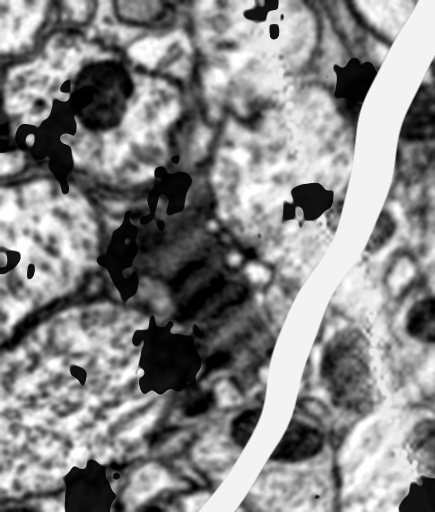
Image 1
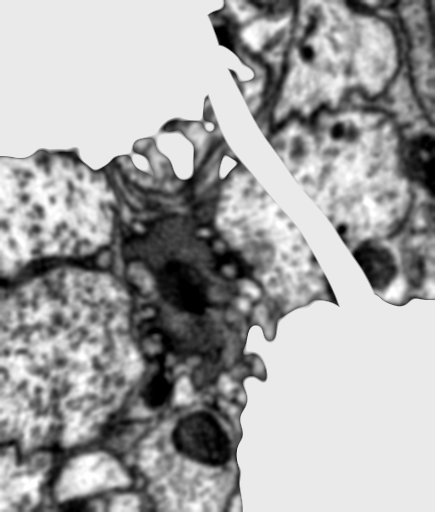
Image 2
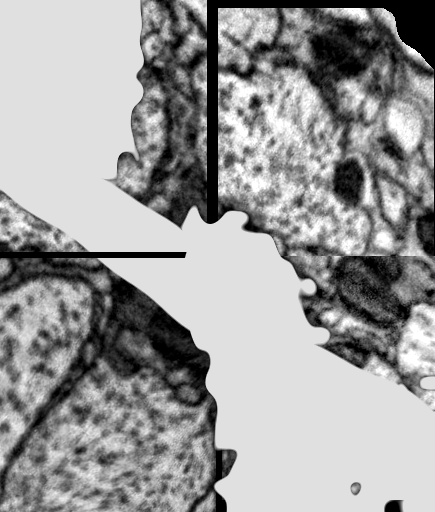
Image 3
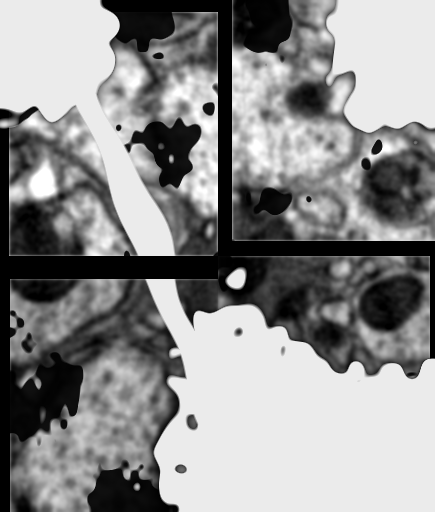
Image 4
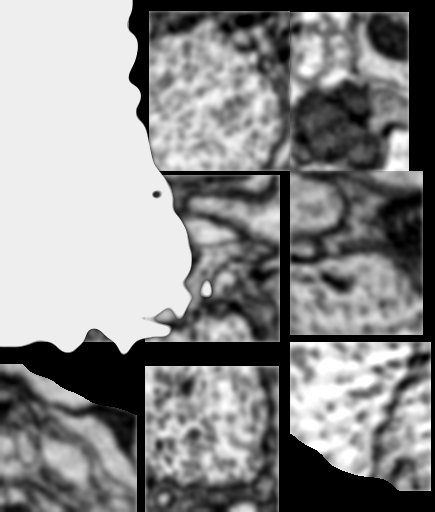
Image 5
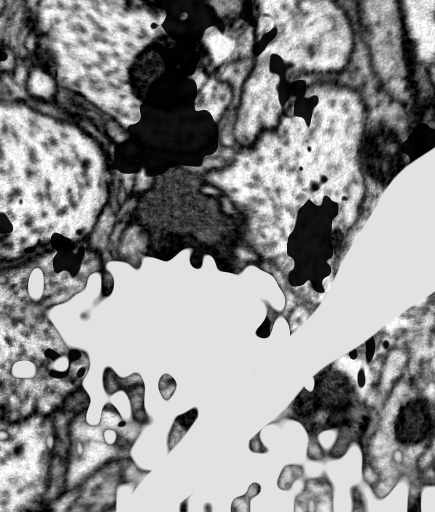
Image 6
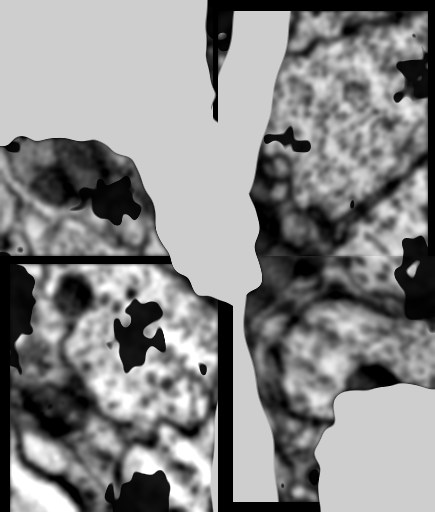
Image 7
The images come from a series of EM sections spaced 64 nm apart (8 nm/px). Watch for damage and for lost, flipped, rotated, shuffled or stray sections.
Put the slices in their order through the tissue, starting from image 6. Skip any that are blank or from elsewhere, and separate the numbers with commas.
6, 4, 2, 1, 7, 3, 5

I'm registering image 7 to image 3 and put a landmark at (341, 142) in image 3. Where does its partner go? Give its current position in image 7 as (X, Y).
(77, 332)

